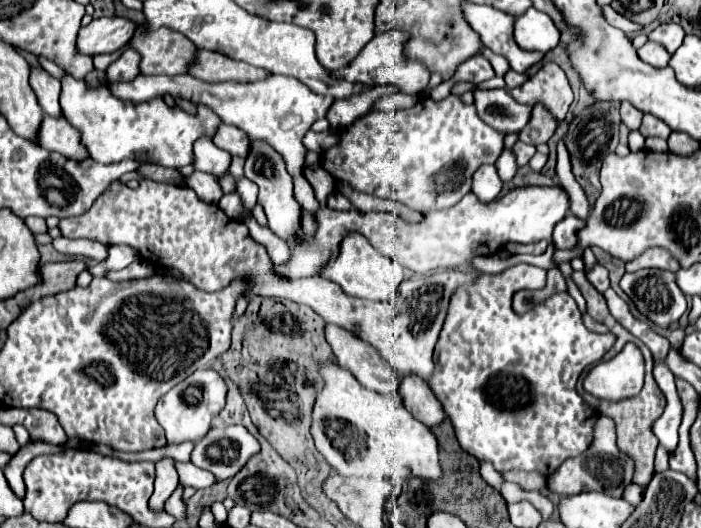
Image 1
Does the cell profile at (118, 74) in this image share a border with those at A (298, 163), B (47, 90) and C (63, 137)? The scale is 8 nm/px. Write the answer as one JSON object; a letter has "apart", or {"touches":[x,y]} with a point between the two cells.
{"A":{"touches":[124,80]},"B":"apart","C":"apart"}

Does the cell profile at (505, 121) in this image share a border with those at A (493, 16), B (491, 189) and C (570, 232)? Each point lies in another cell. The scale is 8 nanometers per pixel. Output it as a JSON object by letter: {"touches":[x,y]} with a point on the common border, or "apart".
{"A":"apart","B":"apart","C":"apart"}

